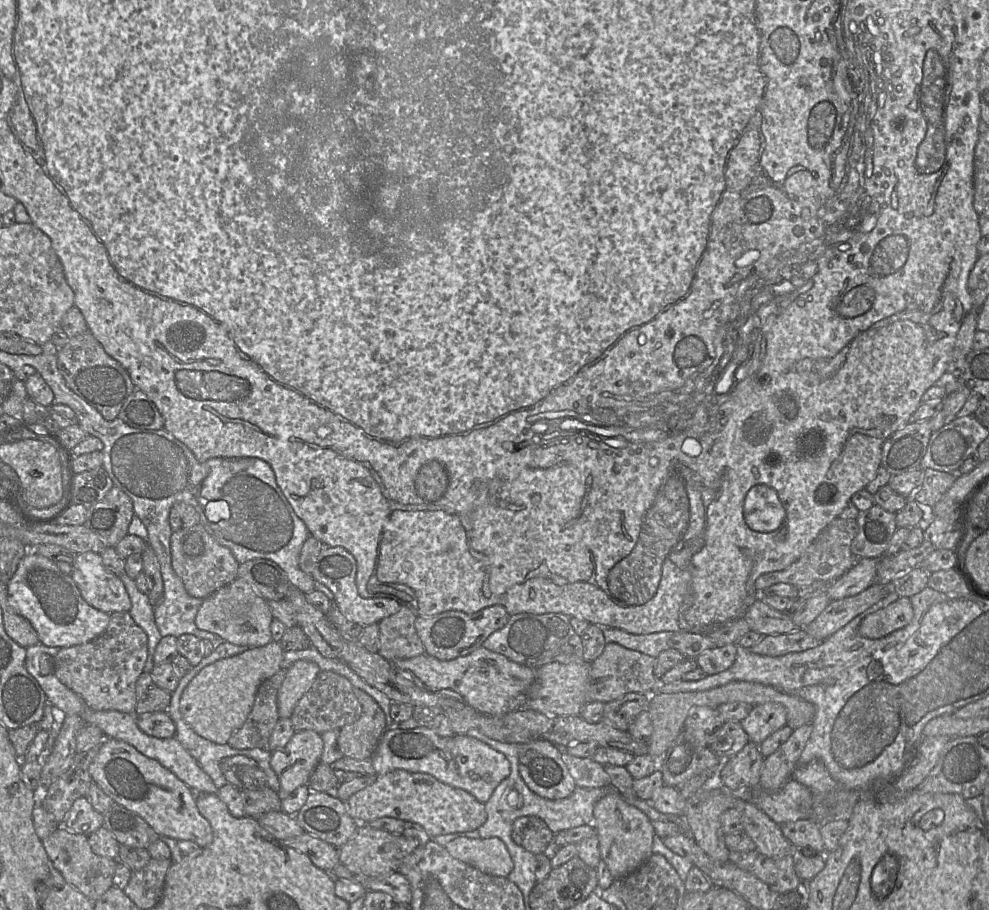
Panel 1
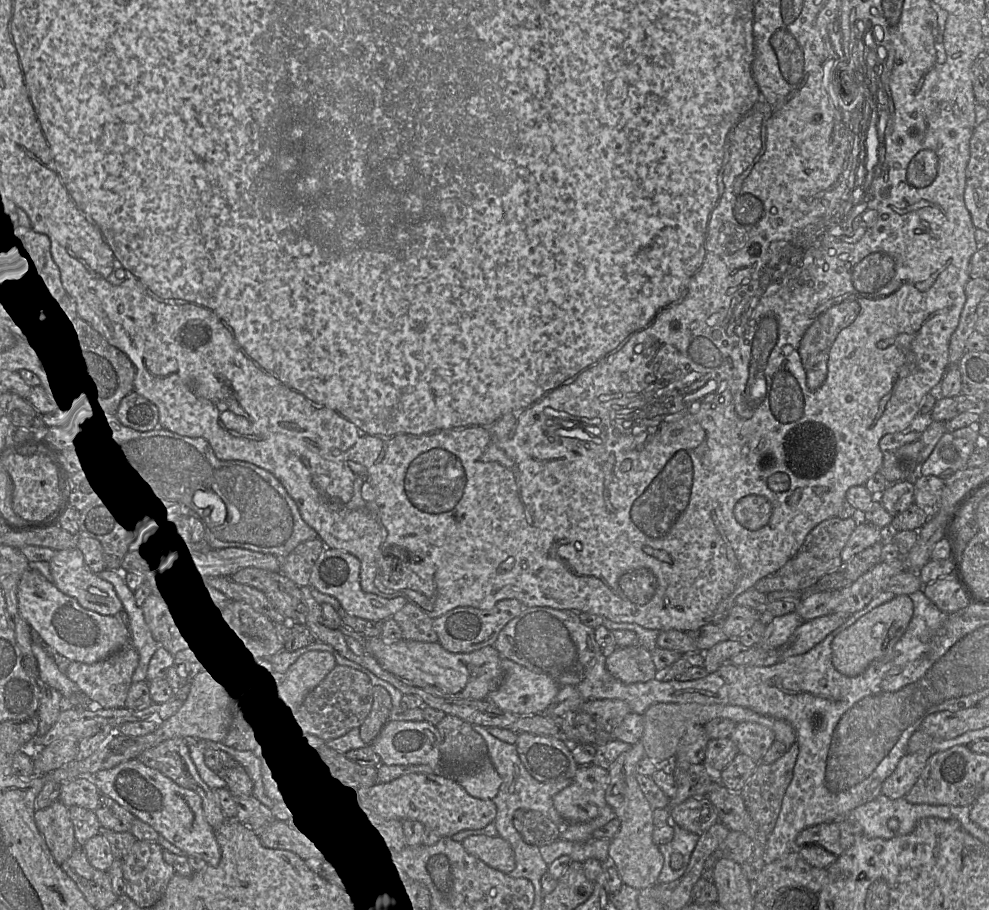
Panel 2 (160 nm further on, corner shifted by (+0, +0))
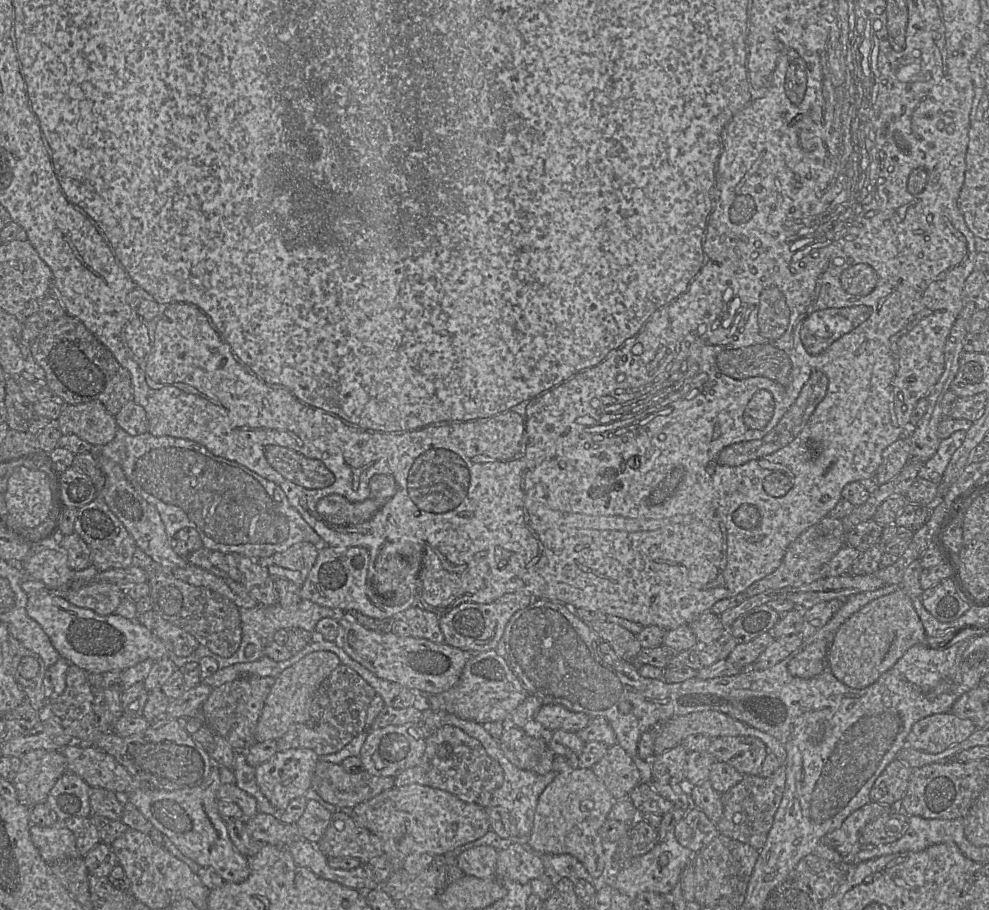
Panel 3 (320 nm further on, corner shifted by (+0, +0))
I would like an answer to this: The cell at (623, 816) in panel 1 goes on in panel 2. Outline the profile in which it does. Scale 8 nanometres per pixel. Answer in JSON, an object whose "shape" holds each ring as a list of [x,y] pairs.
{"shape":[[[639,741],[623,752],[607,771],[605,799],[620,821],[620,828],[608,843],[607,868],[617,875],[620,885],[635,891],[649,891],[655,886],[663,867],[664,858],[652,841],[653,810],[640,790],[635,767],[645,757]]]}

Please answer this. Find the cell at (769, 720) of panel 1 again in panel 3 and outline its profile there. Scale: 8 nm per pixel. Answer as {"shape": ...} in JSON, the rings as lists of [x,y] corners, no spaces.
{"shape":[[[724,736],[713,739],[709,749],[716,762],[725,762],[744,775],[760,775],[768,754],[763,741],[754,736]]]}

